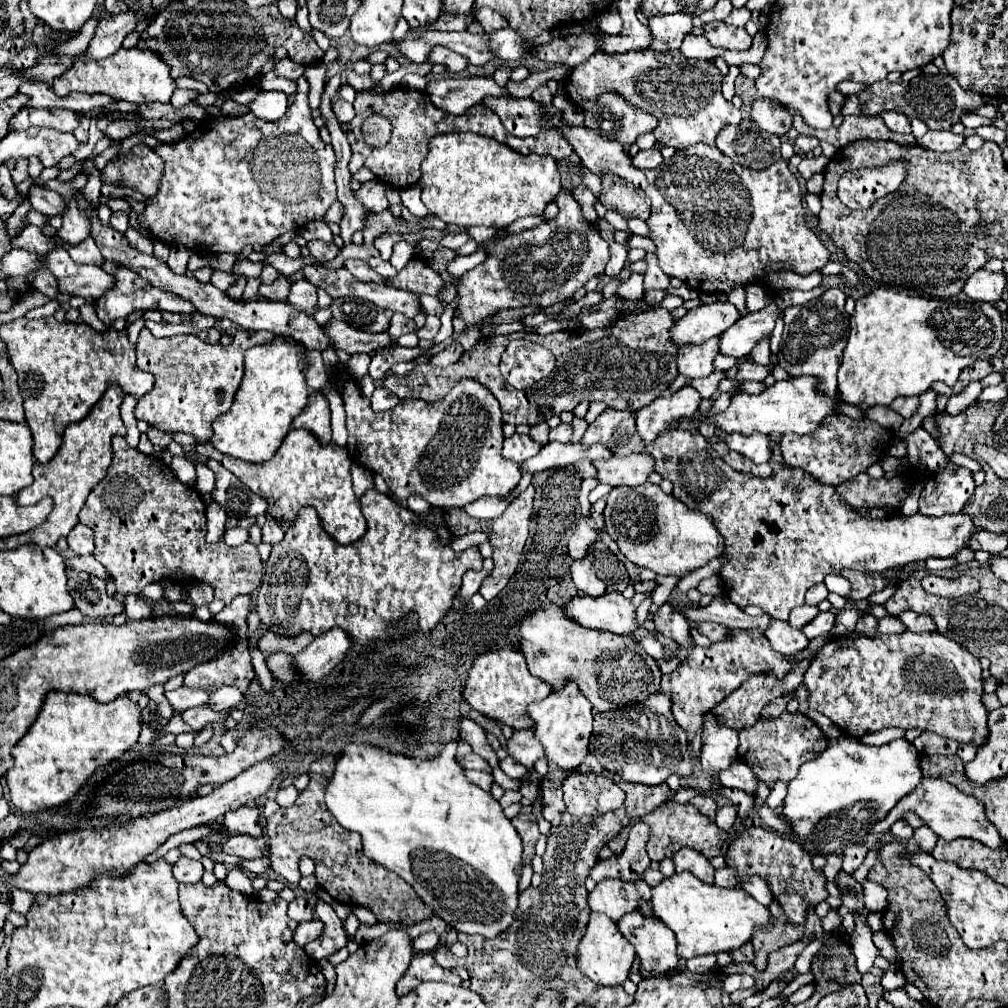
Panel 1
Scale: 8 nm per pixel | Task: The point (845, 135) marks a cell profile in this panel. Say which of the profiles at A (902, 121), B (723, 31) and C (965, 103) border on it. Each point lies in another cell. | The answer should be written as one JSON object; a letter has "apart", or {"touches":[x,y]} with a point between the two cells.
{"A":{"touches":[892,129]},"B":"apart","C":{"touches":[862,115]}}

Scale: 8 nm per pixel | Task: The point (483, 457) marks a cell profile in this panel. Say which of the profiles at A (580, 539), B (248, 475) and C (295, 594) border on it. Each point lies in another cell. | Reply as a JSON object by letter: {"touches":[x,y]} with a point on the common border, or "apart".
{"A":"apart","B":{"touches":[349,453]},"C":{"touches":[397,500]}}

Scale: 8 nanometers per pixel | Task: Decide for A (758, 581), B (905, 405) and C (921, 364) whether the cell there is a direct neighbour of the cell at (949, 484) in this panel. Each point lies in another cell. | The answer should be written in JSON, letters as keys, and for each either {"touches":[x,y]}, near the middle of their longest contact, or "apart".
{"A":{"touches":[939,515]},"B":"apart","C":"apart"}

